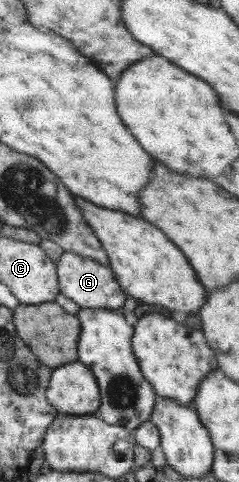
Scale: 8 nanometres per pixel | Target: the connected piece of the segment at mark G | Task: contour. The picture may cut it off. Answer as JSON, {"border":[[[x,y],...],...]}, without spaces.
{"border":[[[65,251],[58,262],[59,286],[63,289],[63,296],[71,298],[73,302],[80,307],[103,308],[121,308],[125,302],[125,294],[121,292],[119,284],[115,282],[115,275],[107,265],[96,262],[94,259],[85,258],[79,254]]]}

